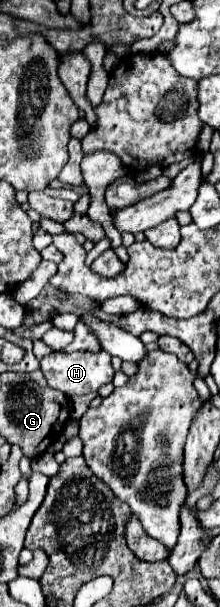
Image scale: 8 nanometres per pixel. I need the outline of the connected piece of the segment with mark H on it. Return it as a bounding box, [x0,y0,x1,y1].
[41,351,115,397]

